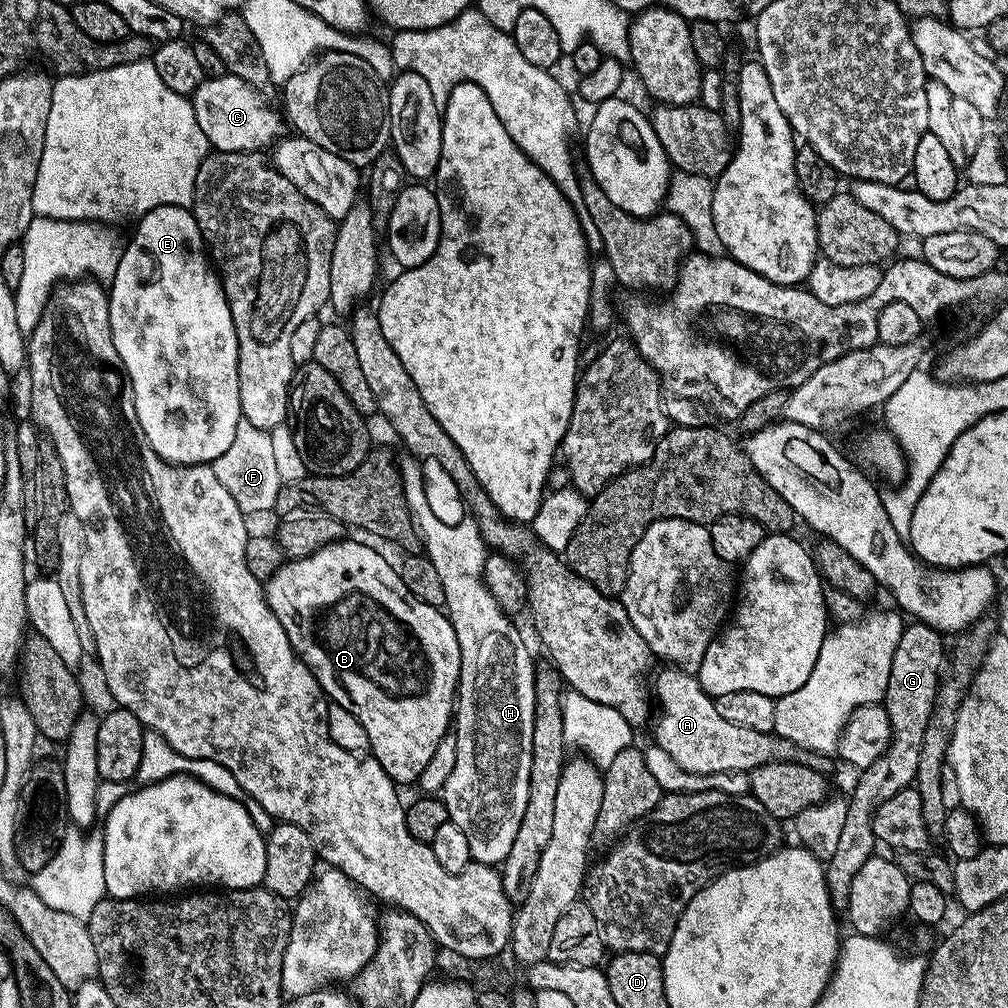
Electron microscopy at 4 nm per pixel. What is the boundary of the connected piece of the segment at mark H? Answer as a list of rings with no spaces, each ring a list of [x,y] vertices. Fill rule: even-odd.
[[[404,454],[404,457],[399,457],[398,460],[398,467],[400,469],[400,481],[402,482],[402,486],[404,487],[404,497],[406,498],[406,502],[408,503],[408,508],[412,511],[412,518],[415,524],[415,527],[418,529],[421,537],[422,537],[422,548],[423,551],[426,553],[427,557],[432,560],[436,571],[440,578],[442,578],[442,587],[445,591],[445,602],[443,607],[446,609],[446,615],[450,623],[454,626],[454,634],[458,634],[458,642],[460,643],[460,657],[462,658],[462,666],[460,667],[460,687],[458,689],[458,695],[456,697],[456,711],[454,713],[454,735],[456,737],[456,749],[458,750],[458,758],[454,758],[454,770],[450,774],[450,778],[446,778],[446,786],[444,787],[442,793],[442,799],[444,805],[446,806],[446,810],[448,811],[448,818],[450,823],[454,826],[458,826],[458,830],[462,830],[462,834],[466,834],[466,842],[470,846],[470,854],[472,855],[473,861],[478,864],[491,864],[493,866],[500,866],[503,865],[504,859],[506,858],[506,854],[510,854],[510,846],[514,846],[514,838],[518,835],[518,825],[522,823],[522,814],[526,814],[526,798],[530,798],[530,758],[532,757],[532,743],[534,742],[534,718],[536,717],[536,673],[538,671],[537,665],[532,665],[532,656],[528,653],[528,648],[530,648],[529,641],[523,640],[521,635],[518,634],[518,630],[515,628],[513,624],[513,617],[508,615],[508,613],[504,612],[503,609],[500,608],[500,604],[498,600],[496,600],[490,590],[487,588],[487,584],[484,581],[484,562],[486,557],[486,545],[484,543],[484,539],[482,538],[482,534],[480,533],[480,528],[476,525],[475,519],[467,518],[468,520],[464,520],[461,524],[443,524],[442,521],[436,517],[436,512],[432,509],[432,504],[428,501],[428,492],[424,489],[424,472],[422,469],[421,461],[417,460],[415,456],[411,454]]]

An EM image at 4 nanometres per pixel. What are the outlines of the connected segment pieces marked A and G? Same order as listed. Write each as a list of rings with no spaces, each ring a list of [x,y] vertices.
[[[671,666],[664,667],[660,671],[655,682],[652,682],[652,690],[660,704],[660,716],[654,726],[655,745],[665,750],[678,766],[688,773],[712,774],[726,772],[751,772],[752,770],[769,764],[770,762],[786,762],[791,760],[794,764],[805,764],[816,772],[831,773],[832,764],[827,755],[818,752],[807,752],[794,742],[784,740],[772,732],[762,732],[747,729],[744,726],[735,726],[719,714],[715,699],[704,690],[699,679],[691,672],[682,671],[680,668]]]
[[[912,622],[905,627],[902,638],[894,650],[894,658],[890,666],[890,682],[886,686],[886,694],[882,701],[886,714],[890,718],[892,737],[888,743],[888,749],[882,754],[882,758],[878,758],[878,762],[874,762],[869,768],[863,769],[859,773],[860,781],[857,782],[852,796],[847,797],[848,813],[846,814],[846,823],[842,826],[842,835],[838,841],[838,851],[835,852],[834,858],[826,861],[824,870],[832,906],[837,910],[847,909],[850,902],[850,886],[858,875],[858,870],[862,870],[862,866],[866,866],[866,862],[870,862],[870,858],[877,855],[878,841],[874,834],[873,814],[878,810],[878,806],[882,806],[882,802],[894,798],[894,794],[898,794],[898,790],[913,787],[918,774],[918,753],[922,750],[922,738],[926,735],[926,722],[930,722],[930,714],[936,705],[936,695],[940,693],[942,673],[946,668],[946,644],[944,648],[944,640],[945,637],[931,625]]]

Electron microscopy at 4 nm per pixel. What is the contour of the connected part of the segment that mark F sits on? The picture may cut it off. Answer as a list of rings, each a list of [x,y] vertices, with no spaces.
[[[241,419],[238,422],[238,430],[234,430],[234,442],[230,442],[226,454],[212,461],[210,466],[214,474],[218,474],[218,482],[222,482],[226,490],[230,490],[230,498],[238,502],[245,514],[271,513],[275,509],[281,482],[274,462],[269,429],[250,426],[250,422]]]

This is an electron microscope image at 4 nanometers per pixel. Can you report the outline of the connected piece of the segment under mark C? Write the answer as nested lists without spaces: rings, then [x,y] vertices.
[[[227,74],[207,77],[190,99],[202,134],[206,134],[209,145],[217,152],[260,152],[285,135],[285,117],[241,78]]]

